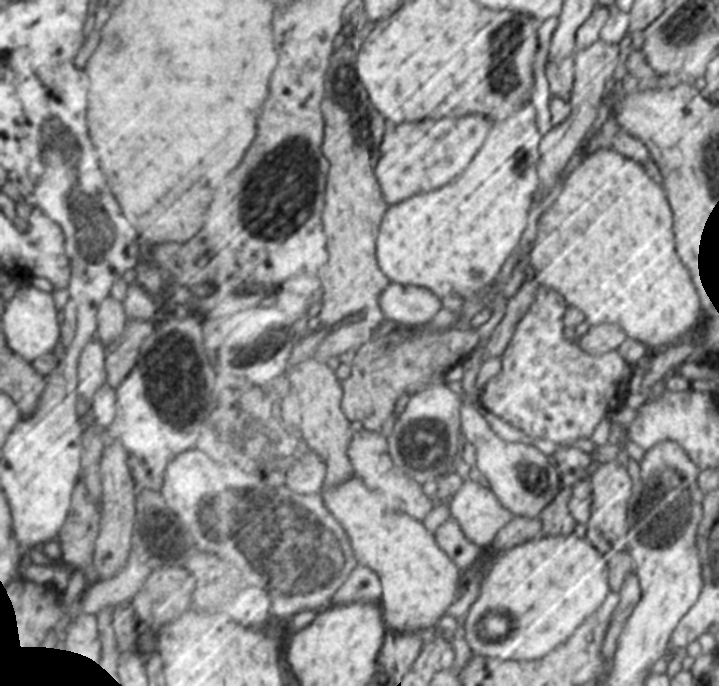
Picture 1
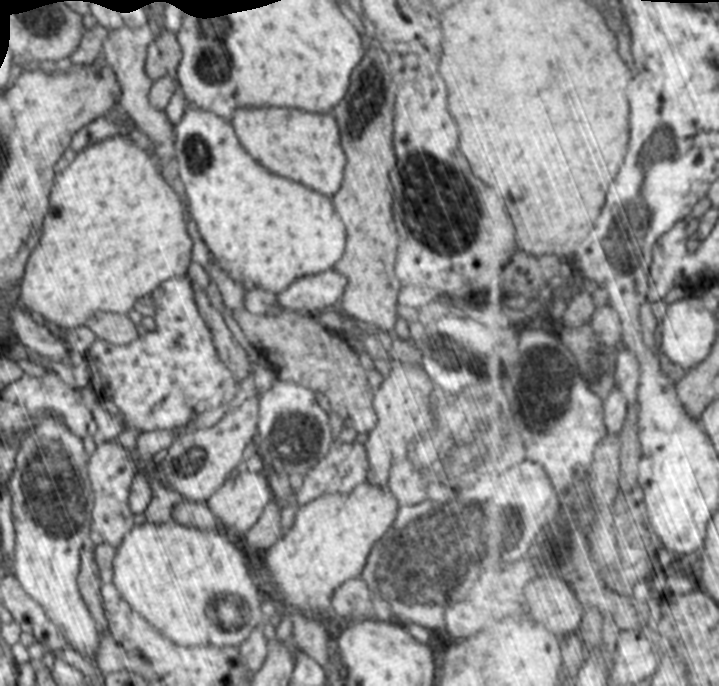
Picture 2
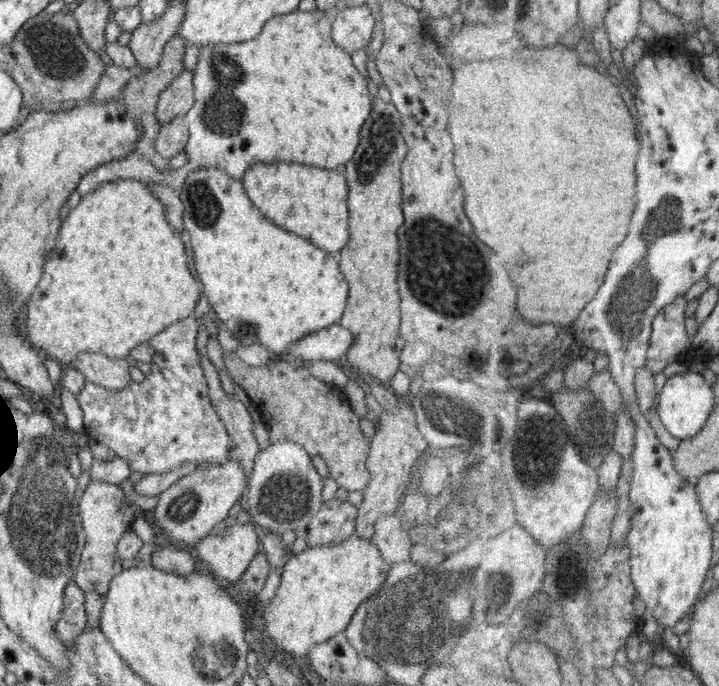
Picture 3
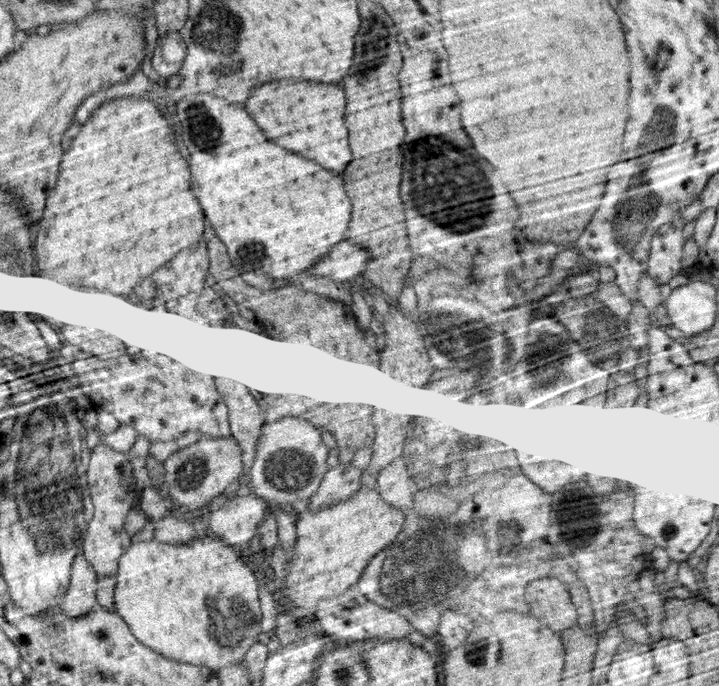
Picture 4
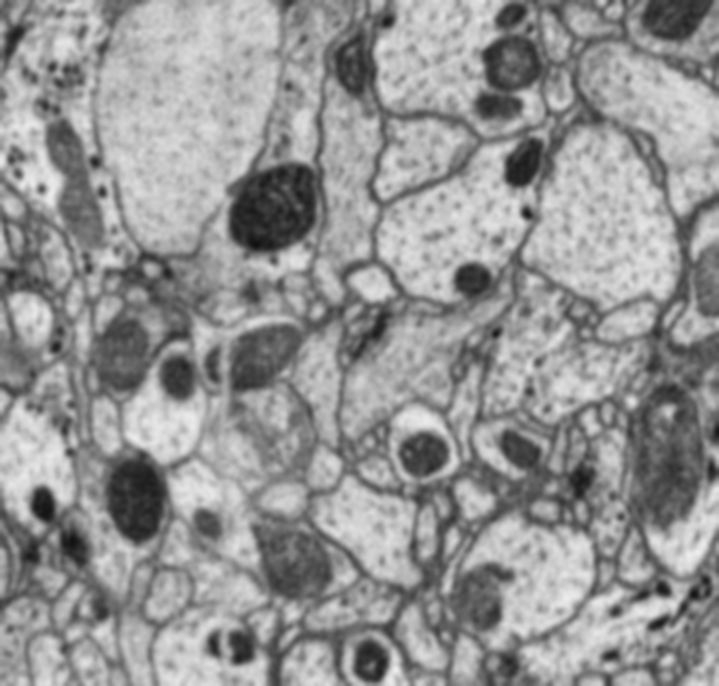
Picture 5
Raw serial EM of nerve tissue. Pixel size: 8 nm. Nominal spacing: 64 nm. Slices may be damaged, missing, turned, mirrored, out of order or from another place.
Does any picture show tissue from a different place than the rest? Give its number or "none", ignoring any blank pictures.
none

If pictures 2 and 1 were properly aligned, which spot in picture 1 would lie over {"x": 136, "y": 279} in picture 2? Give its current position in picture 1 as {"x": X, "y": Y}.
{"x": 583, "y": 291}

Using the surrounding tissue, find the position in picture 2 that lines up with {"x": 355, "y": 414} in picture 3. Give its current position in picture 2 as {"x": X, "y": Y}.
{"x": 359, "y": 357}

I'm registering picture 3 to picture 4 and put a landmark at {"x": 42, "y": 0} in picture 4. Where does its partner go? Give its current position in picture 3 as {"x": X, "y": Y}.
{"x": 47, "y": 76}

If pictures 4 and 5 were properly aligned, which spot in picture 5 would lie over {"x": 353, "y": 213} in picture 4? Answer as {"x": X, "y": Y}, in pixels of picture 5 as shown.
{"x": 371, "y": 239}

